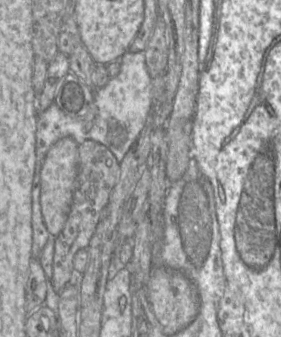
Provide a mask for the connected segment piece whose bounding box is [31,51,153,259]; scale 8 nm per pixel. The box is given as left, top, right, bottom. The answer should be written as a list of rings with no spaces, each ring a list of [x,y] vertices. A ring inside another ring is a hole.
[[[127,51],[121,57],[120,71],[108,83],[94,90],[93,101],[87,113],[80,118],[64,114],[54,103],[38,112],[36,122],[36,161],[32,183],[32,258],[38,259],[52,237],[48,232],[41,212],[40,172],[49,149],[60,139],[71,137],[81,144],[86,140],[96,141],[107,147],[120,163],[146,125],[153,106],[152,79],[148,73],[143,52]]]

